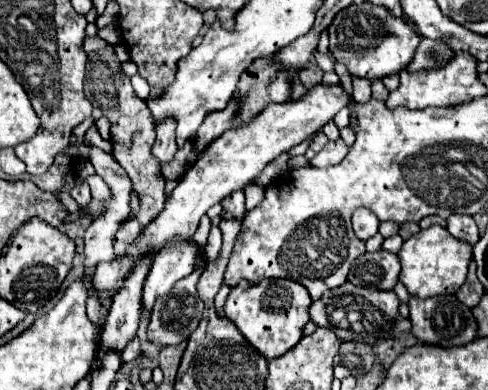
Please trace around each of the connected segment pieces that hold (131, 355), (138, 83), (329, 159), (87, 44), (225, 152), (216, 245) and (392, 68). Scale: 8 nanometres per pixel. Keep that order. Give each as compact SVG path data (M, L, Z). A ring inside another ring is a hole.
M134 336L134 338L127 344L121 353L122 363L126 363L136 359L137 355L142 354L141 345L139 338Z
M136 74L136 76L132 78L132 82L134 82L134 90L140 99L145 101L146 98L149 98L150 86L148 86L148 82L146 82L142 76Z
M336 140L336 142L328 142L312 160L310 160L310 166L316 166L316 168L328 168L328 166L334 166L334 164L340 164L348 154L348 146L344 144L344 140Z
M88 37L84 38L83 49L88 53L97 52L98 50L108 46L107 42L99 37Z
M316 84L300 100L288 100L288 104L268 104L268 108L264 108L264 112L260 112L260 116L256 116L252 124L244 124L244 128L230 128L228 132L224 132L188 168L184 178L178 182L174 192L168 196L166 206L160 212L160 216L152 224L148 224L148 228L144 228L142 236L128 250L128 254L116 258L110 264L98 264L96 274L94 274L94 288L102 296L116 294L124 278L128 276L130 268L140 256L164 248L174 238L178 240L192 238L198 228L200 218L206 214L210 206L218 204L224 196L232 194L234 190L244 188L252 178L256 178L264 170L268 162L278 158L282 152L304 142L312 134L320 132L324 124L330 122L334 114L346 108L348 104L350 104L350 96L340 84L334 84L334 86Z
M209 234L208 242L204 249L204 253L208 261L214 261L220 253L220 248L222 246L222 234Z
M364 2L360 6L352 4L340 10L328 26L328 32L330 52L334 58L342 62L352 76L368 80L384 78L404 70L412 62L412 56L420 44L420 32L416 32L416 26L408 24L406 16L392 16L388 8L372 2Z

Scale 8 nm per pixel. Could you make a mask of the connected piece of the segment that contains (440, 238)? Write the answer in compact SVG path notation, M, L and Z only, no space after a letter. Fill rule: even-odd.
M434 224L426 230L420 230L418 234L410 236L400 252L398 258L402 262L400 282L406 286L410 296L418 298L432 298L440 294L456 294L458 288L466 280L466 270L472 260L472 246L464 244L462 240L456 240L448 234L446 228Z

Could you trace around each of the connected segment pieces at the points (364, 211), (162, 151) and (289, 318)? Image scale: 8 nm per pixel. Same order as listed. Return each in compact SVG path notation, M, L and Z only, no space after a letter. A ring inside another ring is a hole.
M356 208L352 214L352 228L360 240L368 240L378 232L378 218L374 212L368 212L368 208Z
M164 120L164 124L156 124L156 142L152 146L152 154L160 160L160 164L166 164L176 154L176 120Z
M266 278L256 284L240 282L232 288L224 310L228 320L236 324L252 348L256 348L266 360L274 360L300 342L302 330L308 324L308 304L312 304L312 298L304 292L302 284L286 278Z

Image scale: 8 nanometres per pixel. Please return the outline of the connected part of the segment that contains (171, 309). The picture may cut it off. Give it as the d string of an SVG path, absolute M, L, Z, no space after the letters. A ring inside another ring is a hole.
M196 268L190 276L180 280L180 284L176 284L176 288L172 288L172 292L168 292L168 296L162 296L160 300L156 300L152 314L150 314L148 330L146 330L148 342L158 344L158 346L180 344L182 340L188 340L188 336L196 330L196 326L200 324L200 318L202 318L202 310L204 310L204 302L200 300L198 292L196 292L196 282L198 282L202 270L204 268Z

